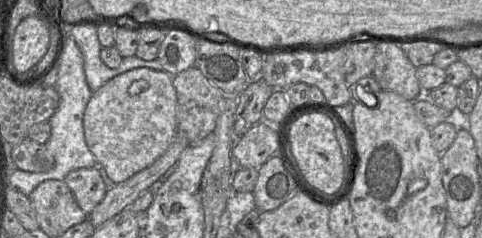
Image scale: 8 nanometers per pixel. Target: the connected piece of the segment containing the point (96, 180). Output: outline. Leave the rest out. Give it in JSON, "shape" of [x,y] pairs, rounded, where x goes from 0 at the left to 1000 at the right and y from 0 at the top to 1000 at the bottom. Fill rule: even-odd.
{"shape":[[[199,702],[147,718],[131,761],[145,790],[164,870],[180,903],[193,887],[222,811],[216,756]]]}

